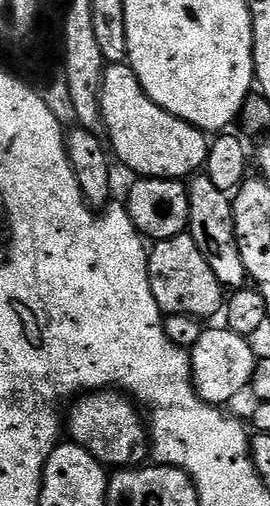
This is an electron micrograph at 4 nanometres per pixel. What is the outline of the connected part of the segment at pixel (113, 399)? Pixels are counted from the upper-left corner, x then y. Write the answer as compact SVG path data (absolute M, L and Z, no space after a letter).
M88 391L76 403L66 413L66 433L72 436L69 438L75 444L90 451L90 455L108 467L140 467L149 460L148 426L137 402L131 396L120 391Z

